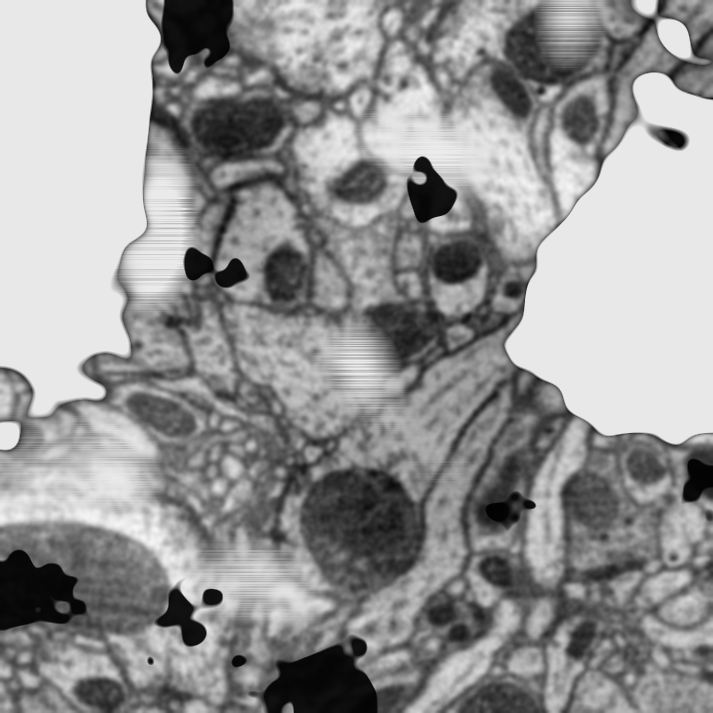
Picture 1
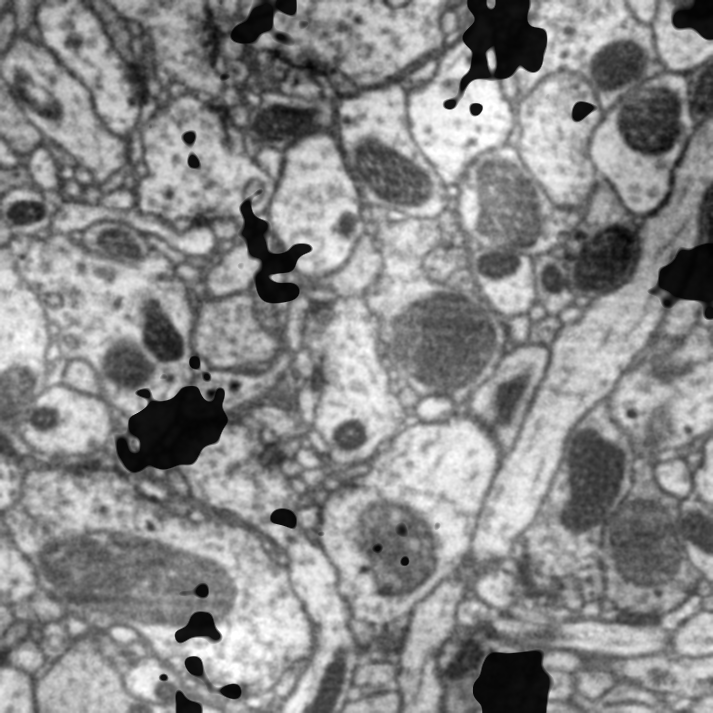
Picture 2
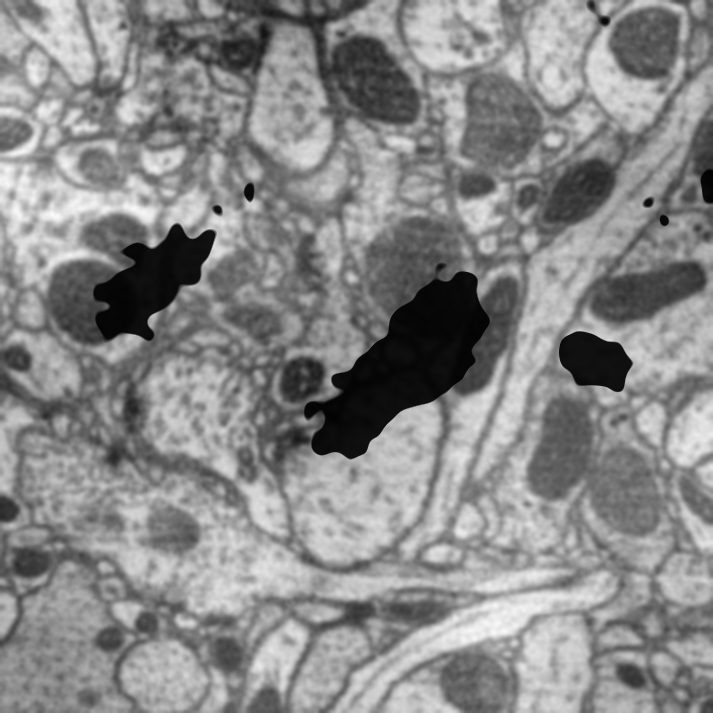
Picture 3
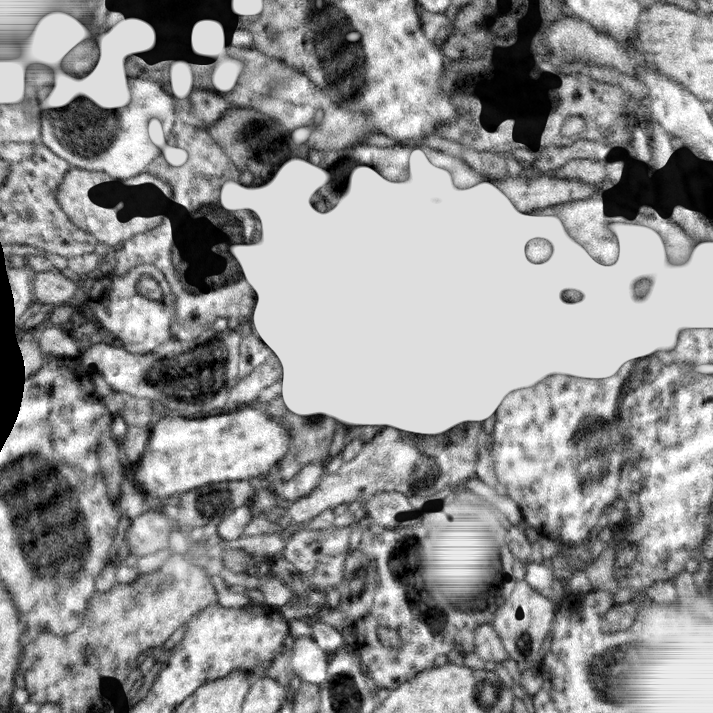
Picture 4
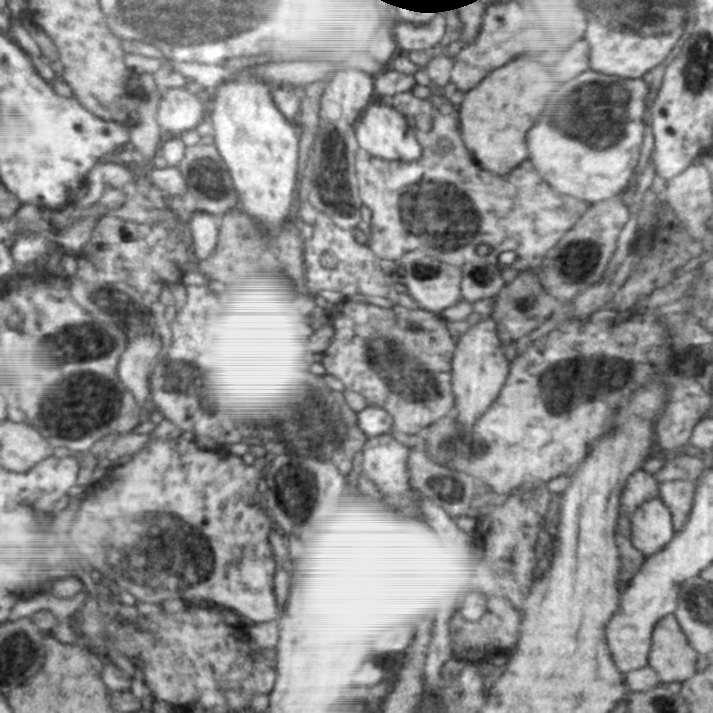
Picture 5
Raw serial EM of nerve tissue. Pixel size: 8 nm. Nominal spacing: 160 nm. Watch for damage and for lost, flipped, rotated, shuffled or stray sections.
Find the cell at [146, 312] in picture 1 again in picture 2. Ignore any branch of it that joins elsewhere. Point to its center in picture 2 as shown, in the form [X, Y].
[228, 334]

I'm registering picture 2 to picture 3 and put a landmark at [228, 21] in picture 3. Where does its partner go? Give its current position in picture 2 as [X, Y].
[252, 102]

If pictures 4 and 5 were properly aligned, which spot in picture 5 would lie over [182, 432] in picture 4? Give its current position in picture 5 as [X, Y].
[280, 156]

